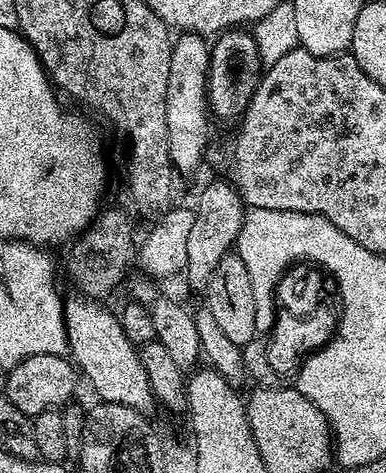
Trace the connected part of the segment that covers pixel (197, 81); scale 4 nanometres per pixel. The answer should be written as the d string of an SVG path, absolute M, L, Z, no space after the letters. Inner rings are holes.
M180 32L174 38L169 59L169 83L165 91L165 123L169 123L169 155L172 166L180 174L191 173L203 161L207 149L207 72L211 51L198 33Z

